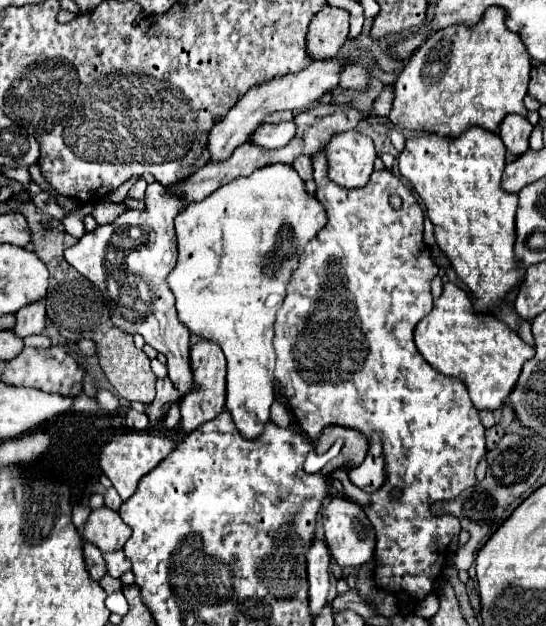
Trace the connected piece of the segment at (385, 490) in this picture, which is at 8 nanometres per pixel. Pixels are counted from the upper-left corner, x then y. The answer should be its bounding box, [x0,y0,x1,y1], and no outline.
[276,151,486,601]

